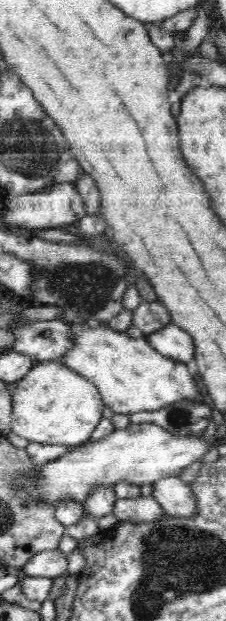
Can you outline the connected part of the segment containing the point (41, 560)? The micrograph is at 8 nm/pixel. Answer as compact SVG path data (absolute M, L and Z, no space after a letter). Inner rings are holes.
M58 548L36 553L24 568L22 576L58 578L68 570L67 555Z

